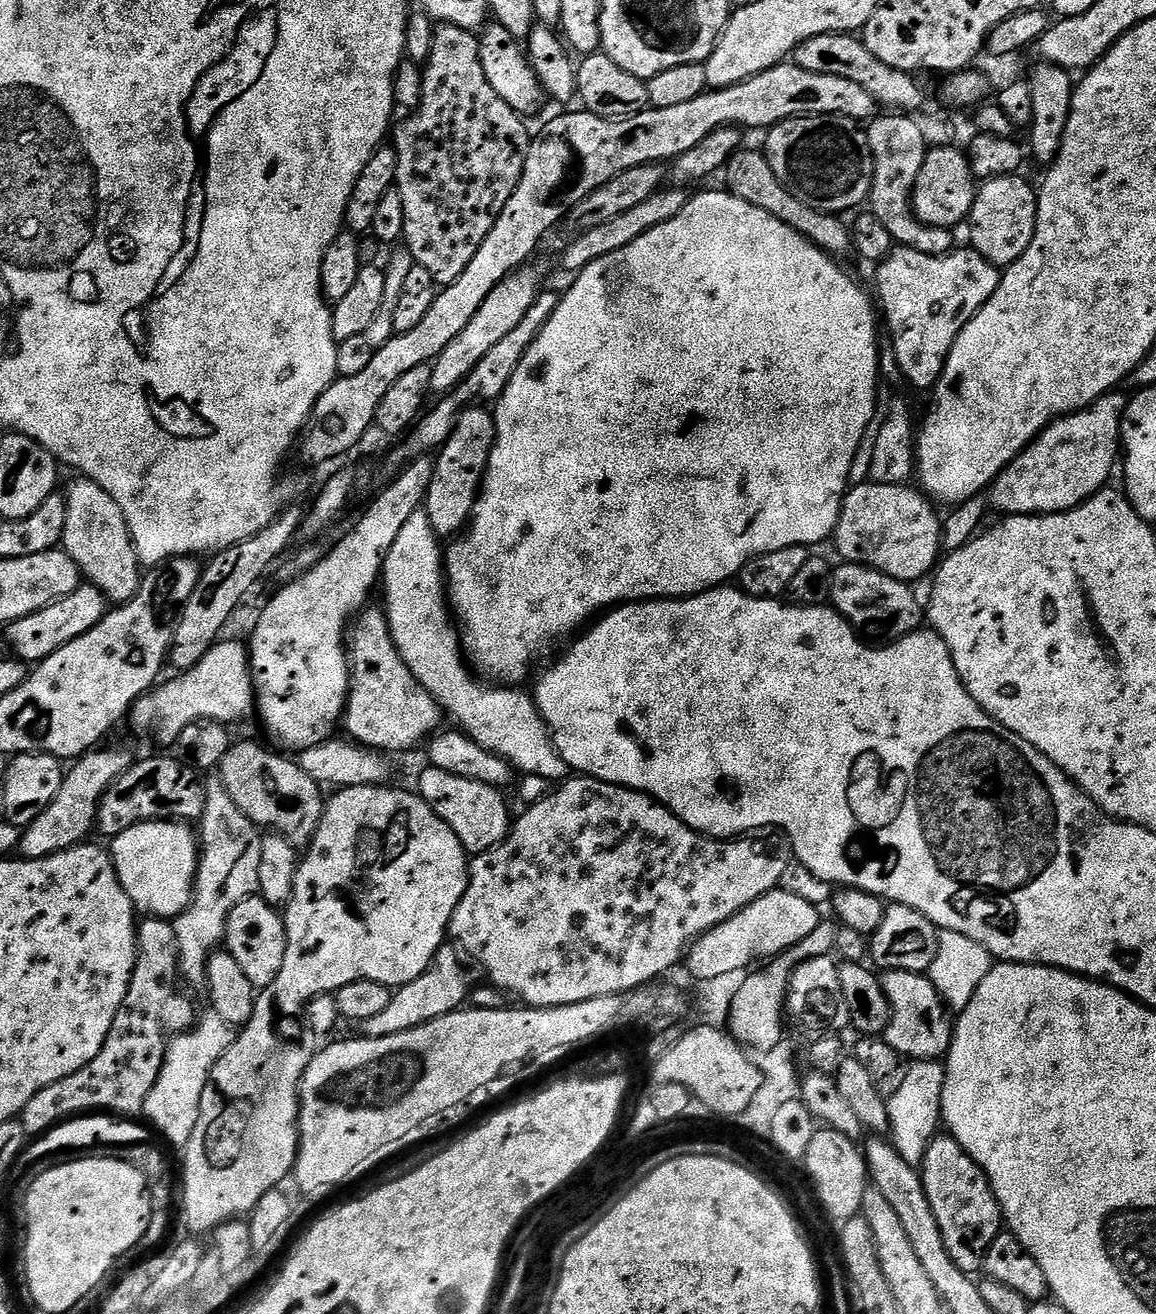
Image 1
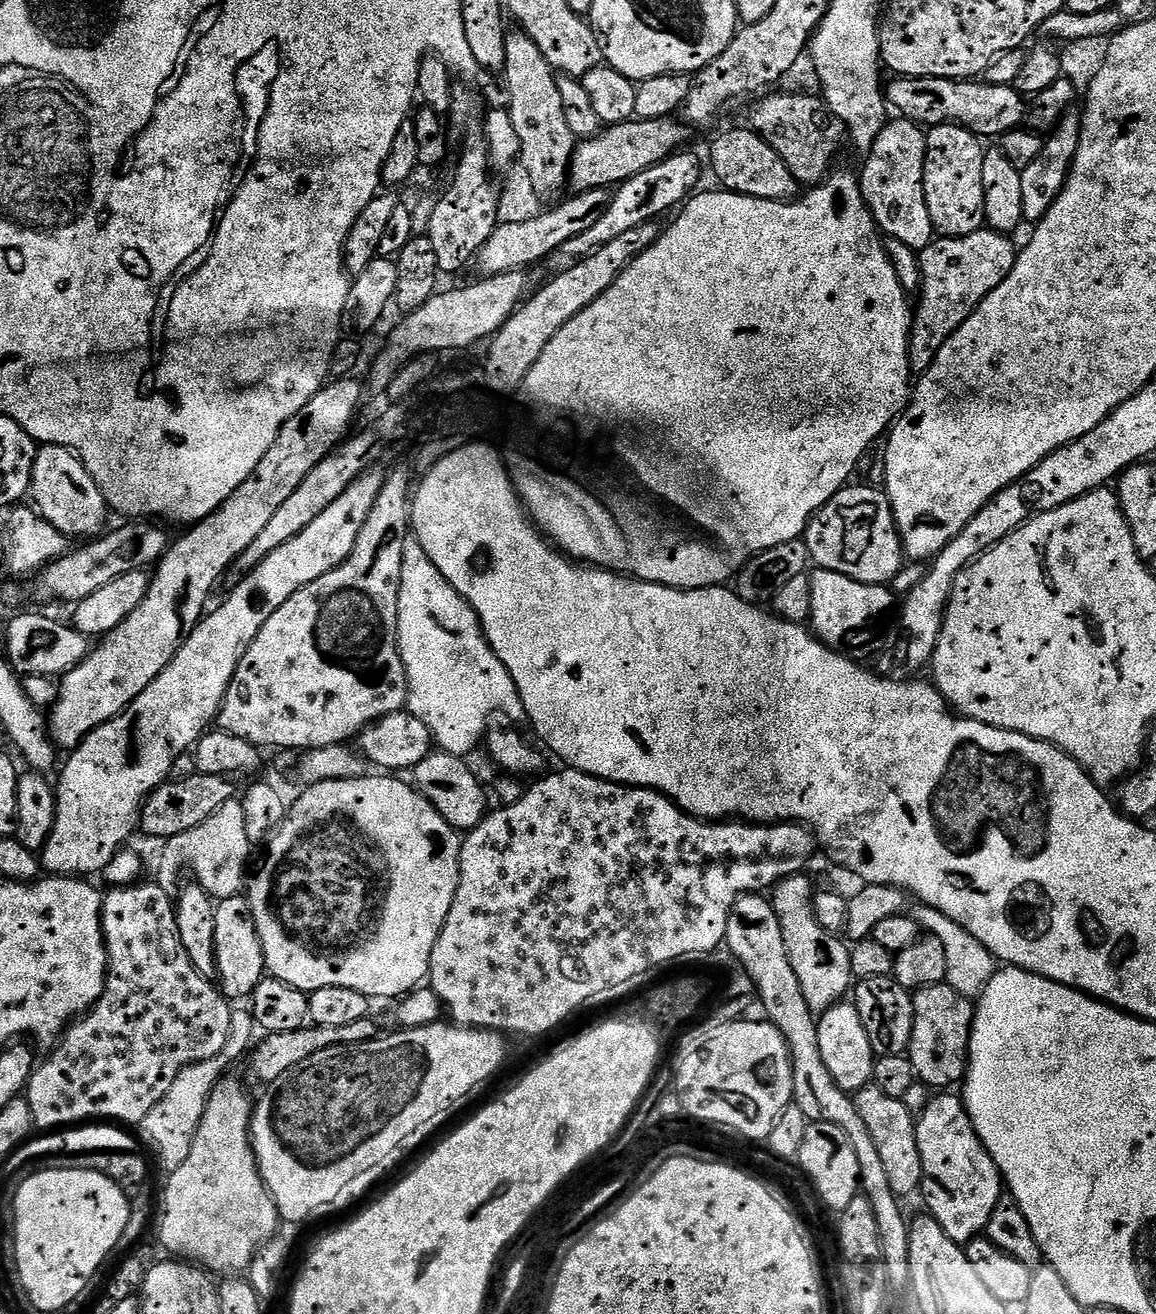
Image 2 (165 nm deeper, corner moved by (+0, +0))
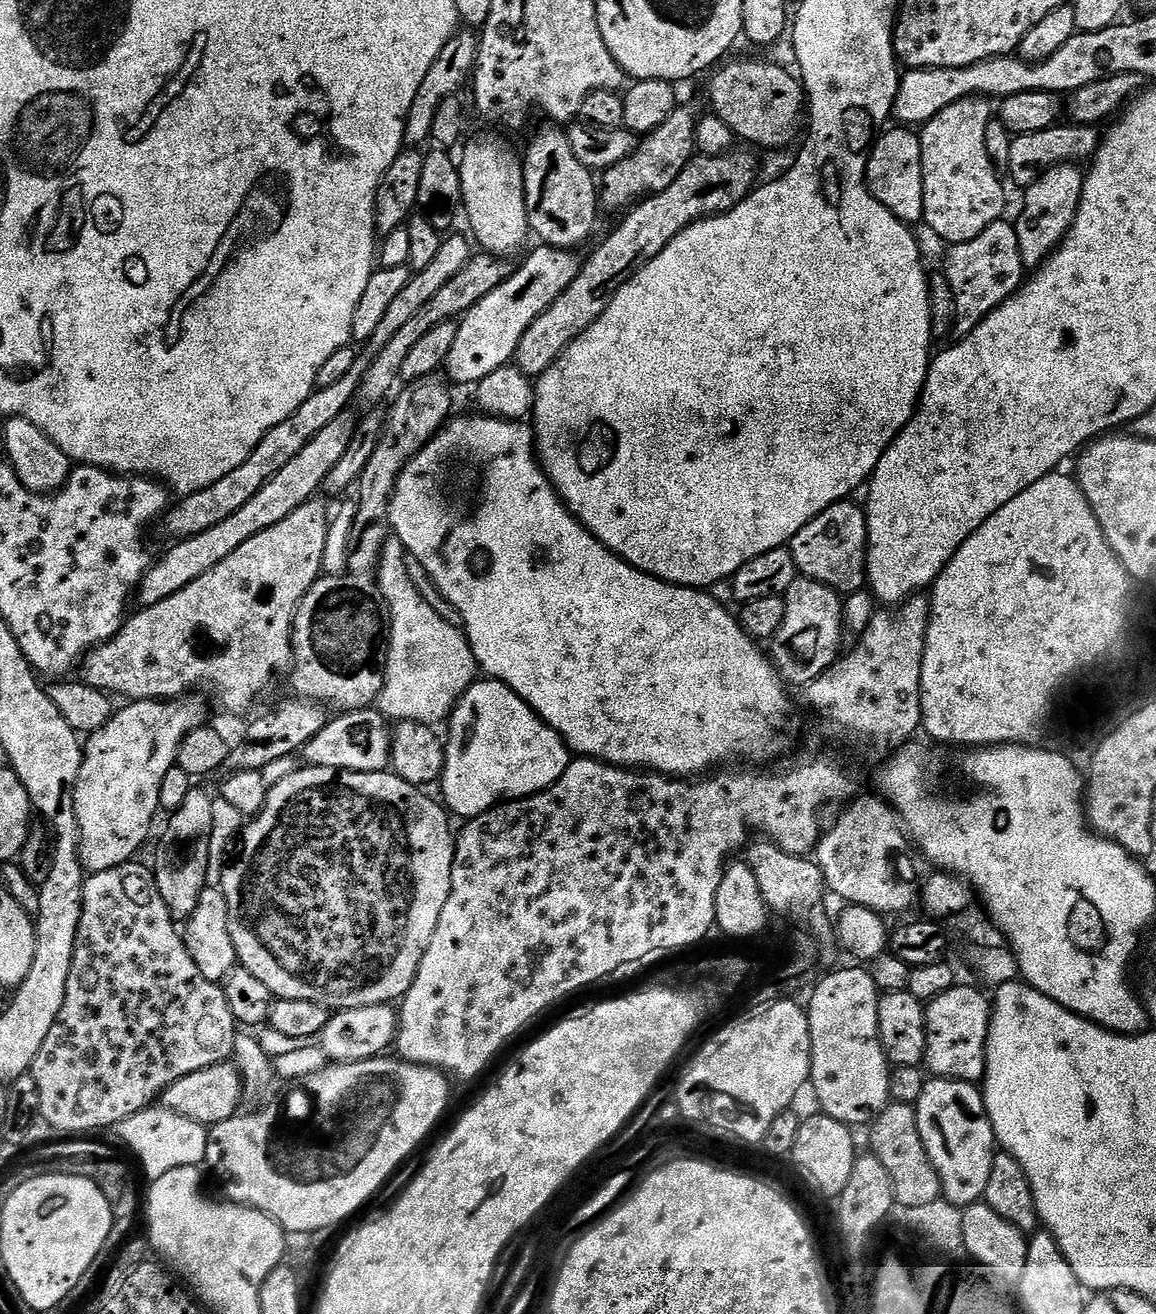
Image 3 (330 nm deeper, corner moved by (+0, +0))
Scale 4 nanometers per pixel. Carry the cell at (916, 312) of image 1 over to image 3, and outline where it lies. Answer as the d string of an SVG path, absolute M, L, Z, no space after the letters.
M1001 218L995 220L978 238L970 242L951 245L947 249L948 257L944 260L942 271L950 282L950 290L954 290L957 313L980 312L986 317L999 306L1003 300L1009 300L1026 279L1026 269L1022 262L1022 254L1018 250L1018 234L1015 223Z

